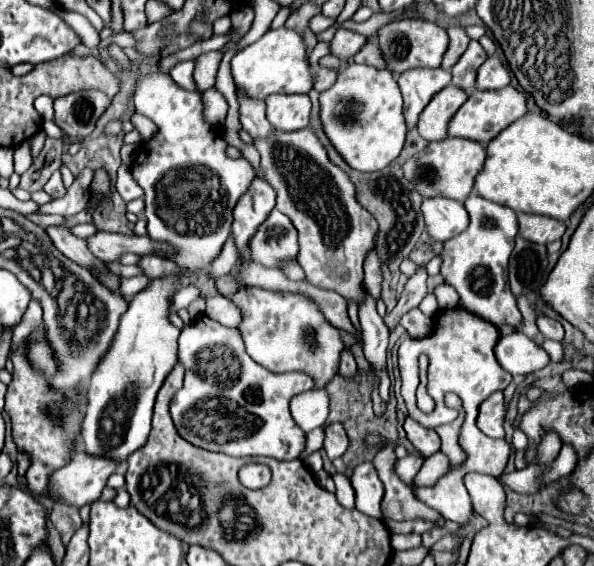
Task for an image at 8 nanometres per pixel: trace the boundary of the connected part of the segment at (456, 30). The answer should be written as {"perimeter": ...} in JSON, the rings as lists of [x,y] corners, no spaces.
{"perimeter":[[[450,26],[446,32],[448,32],[448,36],[450,36],[450,44],[448,44],[448,50],[444,52],[442,68],[450,70],[450,68],[458,62],[458,58],[462,56],[462,52],[466,50],[470,38],[466,36],[464,28],[460,28],[460,26]]]}

